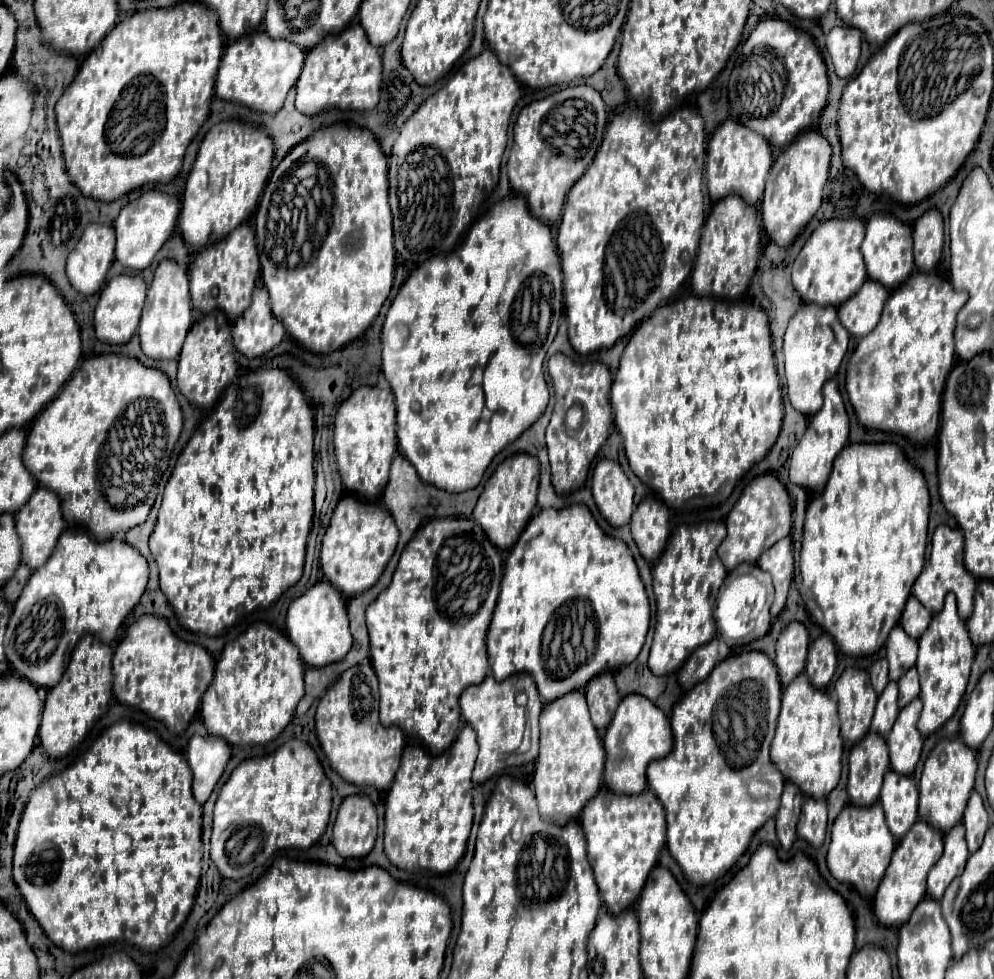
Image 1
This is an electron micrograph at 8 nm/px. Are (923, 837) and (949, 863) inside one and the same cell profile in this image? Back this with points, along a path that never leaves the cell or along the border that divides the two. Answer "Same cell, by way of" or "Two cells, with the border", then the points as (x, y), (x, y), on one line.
Two cells, with the border (926, 896), (926, 882), (929, 871), (943, 854), (943, 835)

